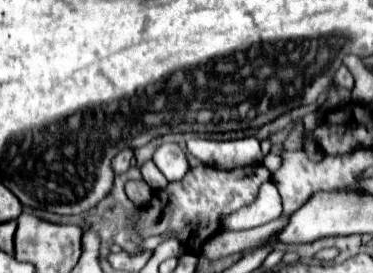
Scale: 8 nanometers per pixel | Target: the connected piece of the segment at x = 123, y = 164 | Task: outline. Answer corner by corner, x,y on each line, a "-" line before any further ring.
125,149
125,151
121,151
121,153
115,157
113,171
115,171
115,173
125,173
125,171
129,169
131,157
133,157
133,151
131,151
131,149

